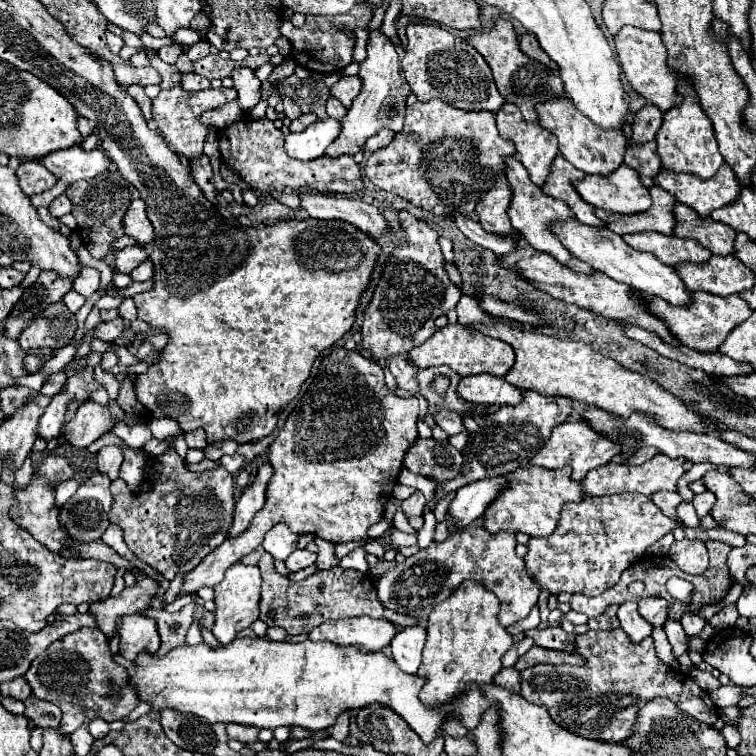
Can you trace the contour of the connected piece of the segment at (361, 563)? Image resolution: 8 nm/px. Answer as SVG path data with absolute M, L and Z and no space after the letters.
M355 549L355 551L351 551L349 555L345 555L339 565L341 565L343 569L355 569L355 571L367 573L369 565L367 565L365 557L367 557L367 551L365 551L365 549Z

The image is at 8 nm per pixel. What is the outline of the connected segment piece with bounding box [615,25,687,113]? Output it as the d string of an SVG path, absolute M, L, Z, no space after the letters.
M627 25L627 27L623 27L623 31L619 31L615 35L615 47L617 47L619 63L623 67L623 73L625 73L627 81L649 103L657 105L665 113L665 111L669 111L671 107L675 107L683 101L683 95L677 91L677 85L679 85L681 79L687 79L687 77L683 77L681 73L675 73L667 65L667 51L663 47L663 41L661 41L659 33L643 31L643 29Z

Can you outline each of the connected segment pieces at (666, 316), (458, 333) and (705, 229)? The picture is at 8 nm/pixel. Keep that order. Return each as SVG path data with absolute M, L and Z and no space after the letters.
M695 291L693 303L689 307L673 307L673 305L665 303L663 299L647 297L643 293L639 293L639 295L647 299L647 305L651 307L651 313L659 315L659 319L663 319L667 323L671 333L683 345L695 347L695 351L719 351L719 343L723 343L723 339L727 339L731 329L735 329L739 323L749 319L751 313L753 313L753 309L747 307L747 303L743 303L743 299L739 295L717 297L717 295L711 295L711 293Z
M455 323L455 325L445 325L443 329L437 329L423 345L411 349L409 359L417 367L449 365L461 377L477 375L477 373L491 373L491 375L497 375L497 377L505 377L505 373L513 367L515 353L513 353L513 347L509 343L503 343L499 339L483 335L477 329L463 327L461 323Z
M675 205L675 235L681 239L695 239L707 247L713 255L735 253L735 231L729 225L717 223L711 217L699 217L691 207Z

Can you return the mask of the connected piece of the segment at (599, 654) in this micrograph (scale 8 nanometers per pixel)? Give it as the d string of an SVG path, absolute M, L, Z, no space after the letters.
M609 629L577 635L575 641L573 652L587 659L585 665L535 665L521 671L523 699L547 707L549 715L561 727L589 739L623 741L633 733L639 709L655 697L671 699L681 711L707 725L713 725L719 719L719 711L709 693L701 689L693 677L659 661L655 655L653 637L633 645L621 629Z

